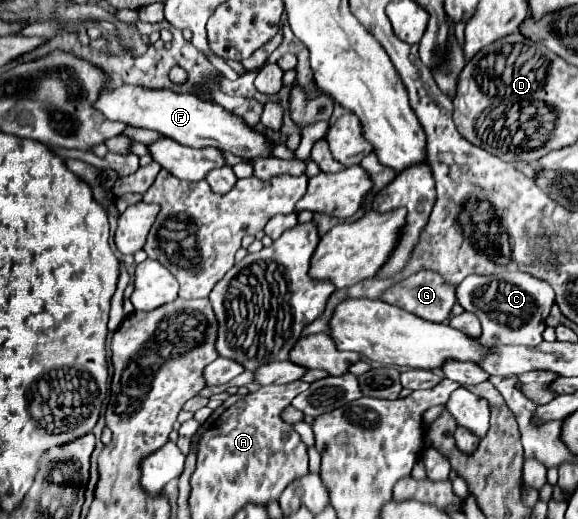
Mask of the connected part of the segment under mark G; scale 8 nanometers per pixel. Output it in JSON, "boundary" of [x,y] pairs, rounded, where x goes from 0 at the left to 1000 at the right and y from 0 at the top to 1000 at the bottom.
{"boundary":[[[732,520],[725,528],[715,528],[687,547],[680,547],[676,555],[670,555],[663,566],[659,566],[659,578],[670,582],[670,586],[680,586],[680,590],[690,590],[725,613],[735,613],[742,620],[773,620],[777,609],[780,609],[780,593],[784,586],[791,582],[787,574],[787,551],[766,543],[766,532],[753,528],[749,520]]]}

